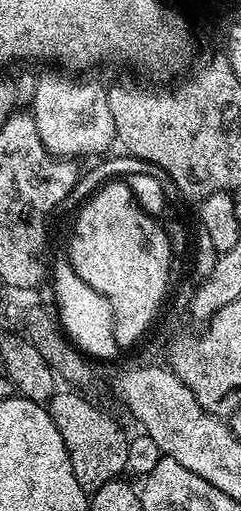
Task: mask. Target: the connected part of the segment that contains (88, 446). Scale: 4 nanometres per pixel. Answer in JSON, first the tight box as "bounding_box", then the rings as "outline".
{"bounding_box":[46,390,129,493],"outline":[[[57,390],[46,406],[48,416],[54,421],[58,433],[62,433],[62,441],[66,445],[74,477],[78,477],[78,485],[82,485],[84,492],[91,493],[111,479],[121,478],[125,474],[129,436],[124,435],[123,429],[106,412],[99,411],[90,400],[83,399],[76,391],[79,390]]]}

